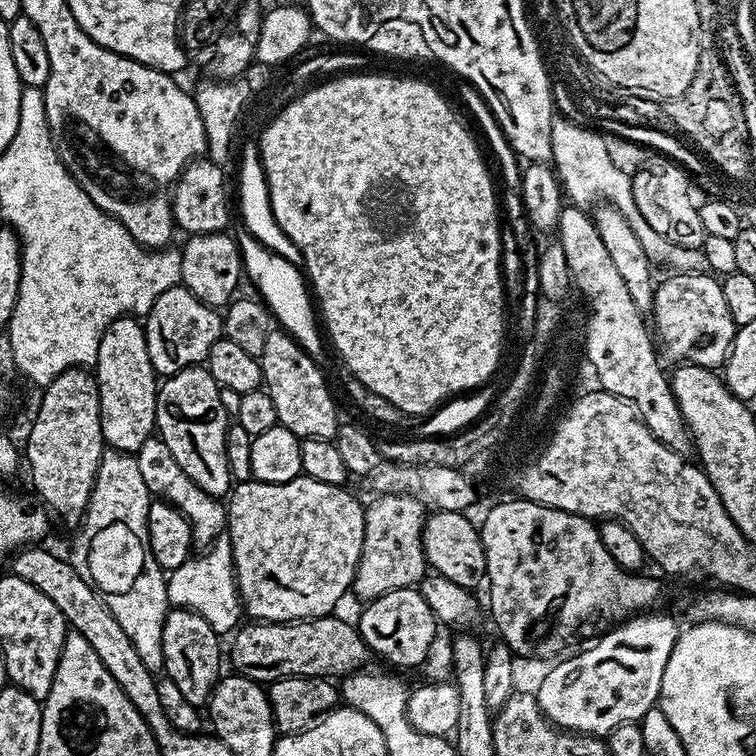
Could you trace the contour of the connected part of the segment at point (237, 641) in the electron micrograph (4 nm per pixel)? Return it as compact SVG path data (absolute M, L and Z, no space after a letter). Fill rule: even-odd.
M329 614L291 624L245 623L237 627L231 637L232 664L236 667L233 669L239 675L261 682L281 680L283 676L347 678L367 665L364 663L370 659L370 653L368 644L360 636L359 627L338 617Z

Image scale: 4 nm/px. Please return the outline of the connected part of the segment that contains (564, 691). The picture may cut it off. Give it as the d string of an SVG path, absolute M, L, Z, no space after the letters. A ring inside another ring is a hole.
M657 610L647 614L636 614L617 623L613 632L608 632L597 644L589 646L577 656L565 655L557 659L556 664L534 688L536 701L544 717L557 728L570 732L586 732L589 736L607 737L614 726L626 722L639 722L647 712L657 707L662 690L662 674L666 674L666 662L670 662L672 647L682 631L672 616L663 616Z

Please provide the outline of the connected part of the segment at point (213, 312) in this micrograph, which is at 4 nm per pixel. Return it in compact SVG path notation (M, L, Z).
M183 286L166 290L166 294L158 294L143 325L152 369L160 378L173 376L184 368L203 365L210 354L210 346L222 338L224 330L221 313Z

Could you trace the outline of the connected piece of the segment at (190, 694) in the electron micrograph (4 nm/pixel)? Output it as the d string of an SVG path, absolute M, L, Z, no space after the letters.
M173 607L169 611L162 630L162 654L164 655L163 675L178 686L186 702L197 706L207 705L220 672L221 637L212 629L210 622L185 608Z

